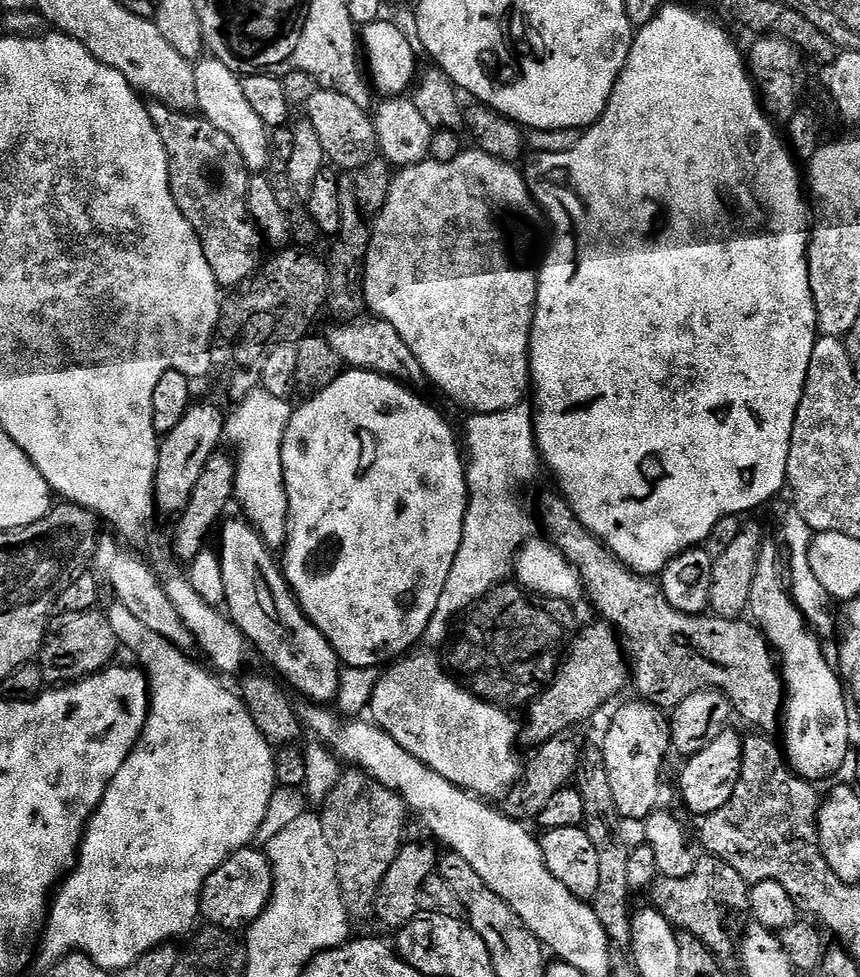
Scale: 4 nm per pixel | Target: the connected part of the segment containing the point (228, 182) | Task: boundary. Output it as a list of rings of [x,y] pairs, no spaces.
[[[155,102],[148,104],[148,113],[152,115],[154,126],[162,138],[168,151],[170,167],[172,169],[172,186],[176,203],[194,221],[204,243],[206,260],[214,270],[215,278],[221,287],[239,287],[248,282],[260,271],[266,240],[257,223],[252,219],[250,206],[247,204],[250,173],[244,165],[242,154],[234,142],[222,130],[212,125],[203,115],[176,112],[164,104]]]

